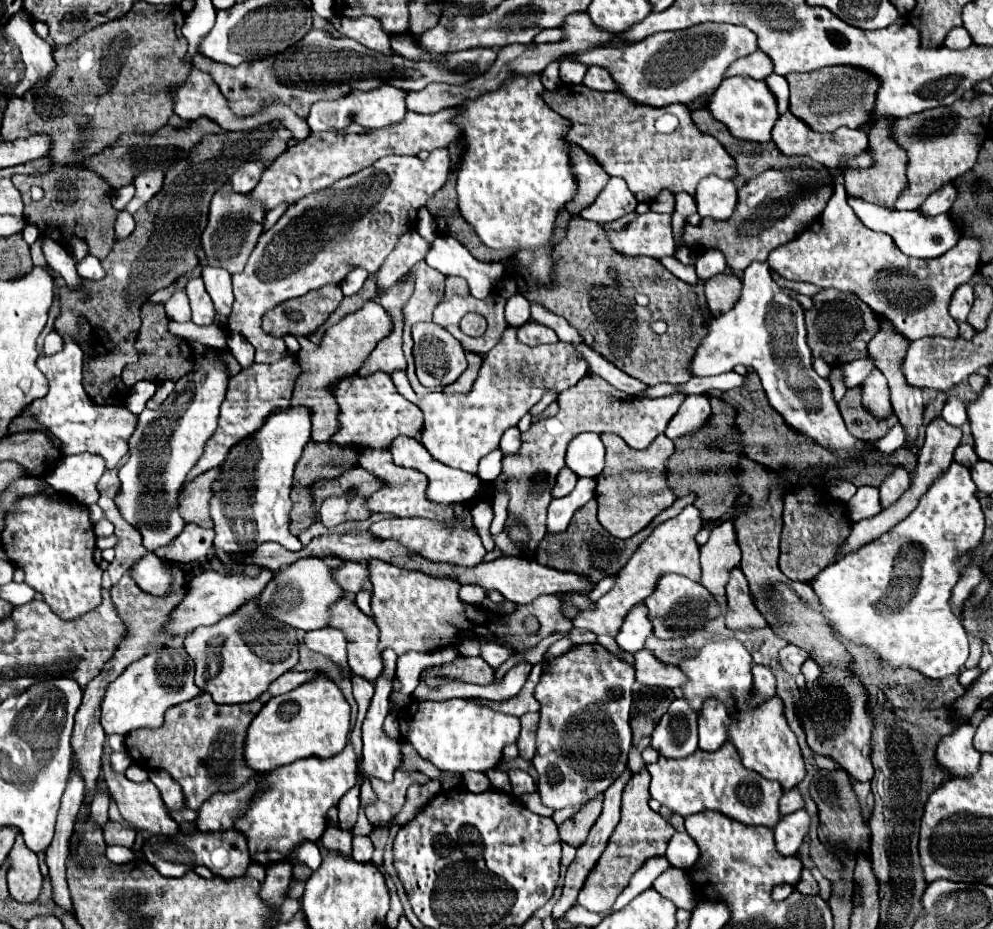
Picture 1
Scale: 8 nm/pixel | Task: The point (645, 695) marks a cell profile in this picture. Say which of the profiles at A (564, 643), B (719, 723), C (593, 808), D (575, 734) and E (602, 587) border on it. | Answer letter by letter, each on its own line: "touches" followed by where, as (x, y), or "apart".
A: apart
B: apart
C: apart
D: touches (629, 716)
E: apart

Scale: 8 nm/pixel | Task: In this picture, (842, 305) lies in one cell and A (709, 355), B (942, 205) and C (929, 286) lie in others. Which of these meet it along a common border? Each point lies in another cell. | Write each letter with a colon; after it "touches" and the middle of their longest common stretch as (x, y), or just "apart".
A: touches (806, 335)
B: apart
C: touches (856, 297)

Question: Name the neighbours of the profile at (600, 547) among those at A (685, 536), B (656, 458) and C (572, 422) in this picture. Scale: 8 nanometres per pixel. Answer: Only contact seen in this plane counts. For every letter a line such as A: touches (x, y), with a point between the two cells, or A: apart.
A: touches (649, 535)
B: touches (651, 520)
C: touches (537, 543)

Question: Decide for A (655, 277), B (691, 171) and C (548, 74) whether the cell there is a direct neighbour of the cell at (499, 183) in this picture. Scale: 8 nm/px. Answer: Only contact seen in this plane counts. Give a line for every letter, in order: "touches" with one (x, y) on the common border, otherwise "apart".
A: touches (530, 273)
B: touches (559, 114)
C: touches (541, 81)

